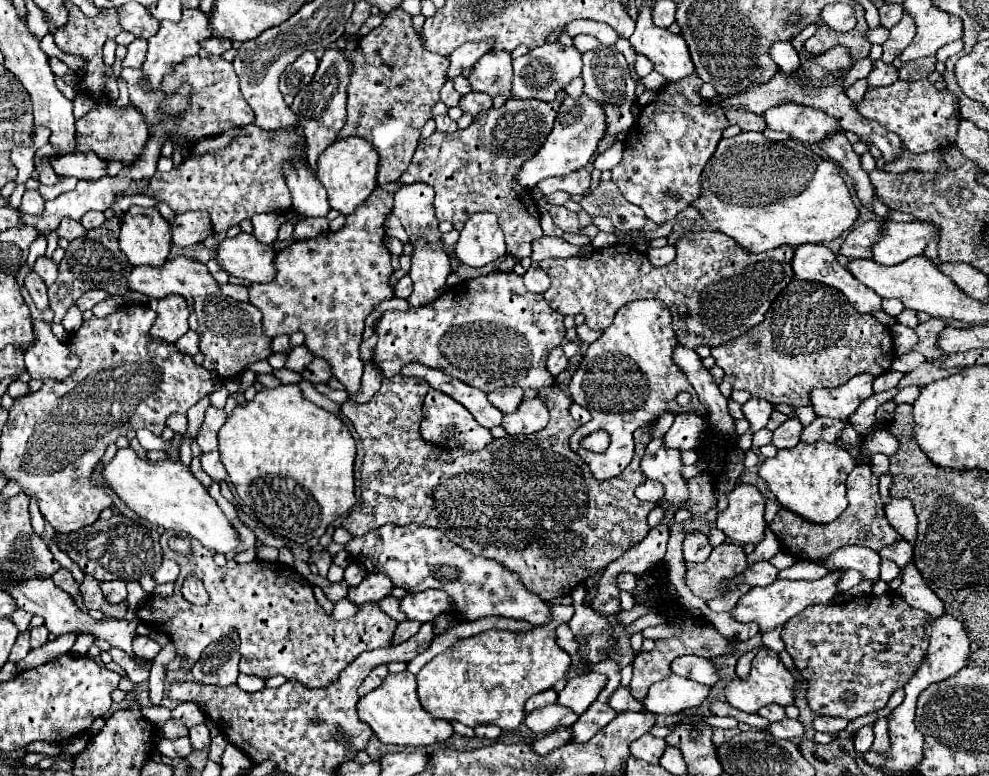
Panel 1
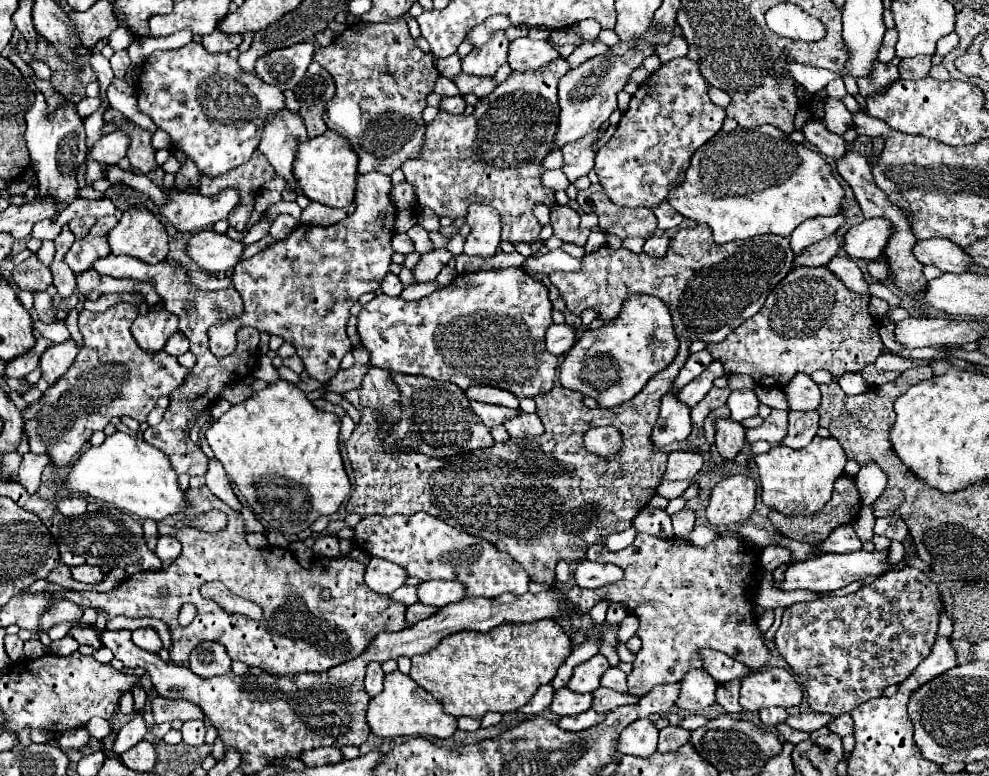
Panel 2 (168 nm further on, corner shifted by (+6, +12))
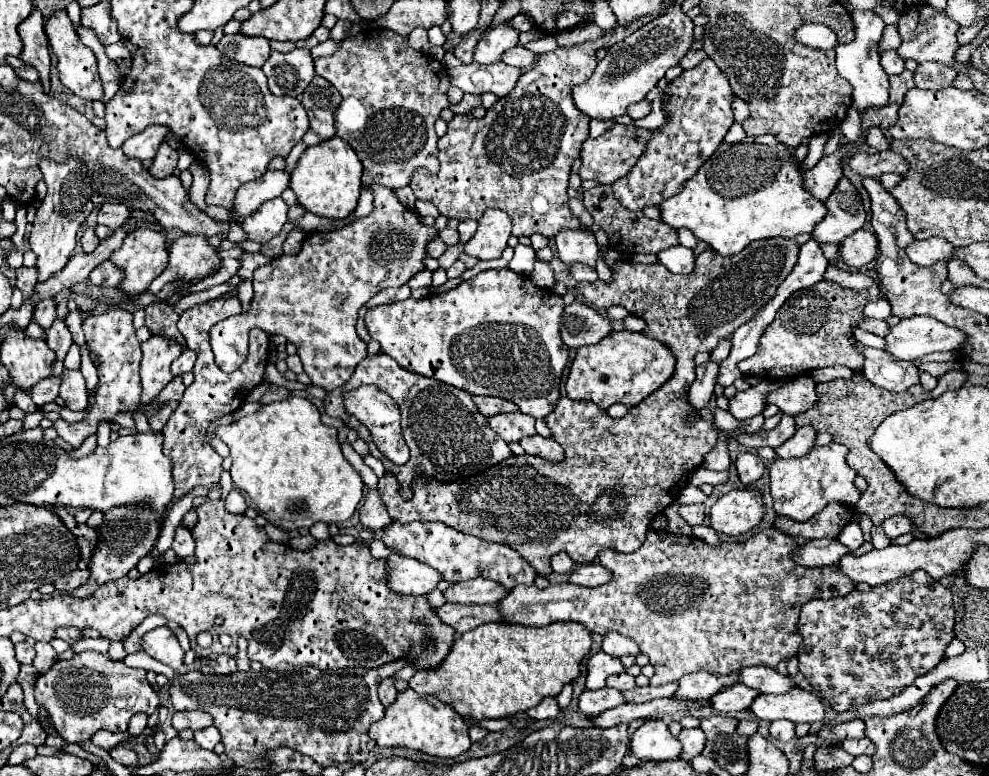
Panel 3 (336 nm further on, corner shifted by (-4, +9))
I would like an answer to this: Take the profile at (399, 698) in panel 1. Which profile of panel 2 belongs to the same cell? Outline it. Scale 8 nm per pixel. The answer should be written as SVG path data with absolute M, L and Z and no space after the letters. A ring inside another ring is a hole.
M393 671L385 675L385 689L377 697L373 697L367 705L367 723L377 737L431 735L431 737L447 739L457 729L455 717L447 715L437 699L433 699L425 689L421 689L409 675L401 671Z

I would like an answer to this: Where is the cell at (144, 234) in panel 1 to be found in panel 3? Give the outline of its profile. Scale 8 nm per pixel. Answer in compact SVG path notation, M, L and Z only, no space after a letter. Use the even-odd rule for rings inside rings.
M135 228L133 232L127 234L123 246L119 250L115 250L111 254L111 262L117 264L117 268L123 270L125 278L123 282L119 282L119 290L127 296L133 298L137 294L147 292L149 284L153 282L153 278L157 278L163 268L167 266L167 244L165 244L165 234L163 232L155 232L151 228Z

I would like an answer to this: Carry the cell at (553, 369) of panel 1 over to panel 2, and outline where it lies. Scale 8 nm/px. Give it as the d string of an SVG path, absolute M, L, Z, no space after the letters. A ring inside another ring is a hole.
M567 323L563 325L551 325L547 329L547 335L545 335L545 347L549 353L553 355L563 355L567 353L575 343L575 329Z

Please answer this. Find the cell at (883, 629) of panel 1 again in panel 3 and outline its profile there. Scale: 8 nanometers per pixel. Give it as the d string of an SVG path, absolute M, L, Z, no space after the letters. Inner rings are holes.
M919 570L893 580L891 584L869 588L867 592L853 590L841 598L809 600L803 604L799 616L799 632L803 636L797 656L799 670L819 692L819 696L833 708L833 712L845 712L851 706L891 698L907 688L907 684L915 678L931 672L931 668L943 660L945 648L955 636L953 626L955 610L951 592Z

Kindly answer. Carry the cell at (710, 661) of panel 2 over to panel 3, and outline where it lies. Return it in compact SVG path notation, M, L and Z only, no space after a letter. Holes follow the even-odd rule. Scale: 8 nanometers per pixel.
M751 666L751 668L743 668L739 670L743 676L743 684L749 688L757 688L769 694L783 694L789 692L789 688L797 686L789 676L781 676L777 670L767 668L767 666Z

